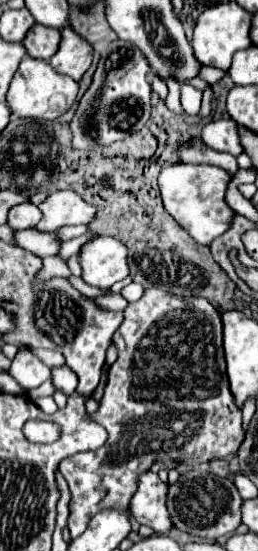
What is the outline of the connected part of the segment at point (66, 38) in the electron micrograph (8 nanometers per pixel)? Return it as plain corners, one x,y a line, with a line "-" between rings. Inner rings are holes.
66,26
62,30
60,48
52,56
50,64
56,72
80,80
84,72
90,68
92,56
94,56
94,48
90,46
90,42
82,40
82,36
76,36
76,32
70,26

